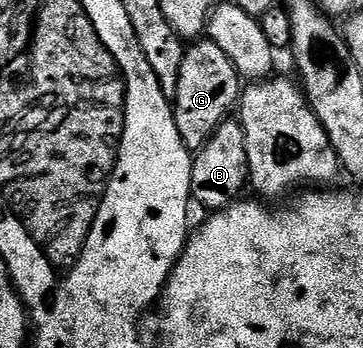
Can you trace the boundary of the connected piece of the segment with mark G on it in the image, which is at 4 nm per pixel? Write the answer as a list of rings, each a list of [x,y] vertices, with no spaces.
[[[196,40],[184,51],[182,66],[178,72],[174,113],[178,132],[189,150],[201,150],[210,136],[237,109],[242,93],[242,79],[234,68],[230,56],[207,40]]]

